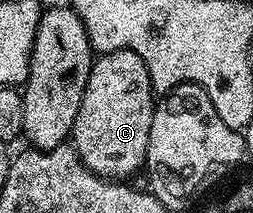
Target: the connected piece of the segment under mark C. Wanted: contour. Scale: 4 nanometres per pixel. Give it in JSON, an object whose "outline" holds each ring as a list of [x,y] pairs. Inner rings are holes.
{"outline":[[[114,50],[108,54],[100,54],[92,61],[91,71],[89,72],[89,80],[85,84],[85,92],[81,96],[81,108],[77,112],[77,120],[71,129],[71,136],[69,139],[70,145],[74,146],[79,154],[79,159],[84,166],[88,166],[94,174],[98,174],[100,178],[109,178],[112,180],[127,180],[130,174],[135,174],[144,167],[147,161],[147,149],[149,148],[149,128],[153,124],[153,116],[155,115],[155,108],[157,105],[156,95],[151,88],[151,81],[149,80],[149,72],[145,60],[141,60],[141,56],[137,56],[137,52],[132,50]]]}

